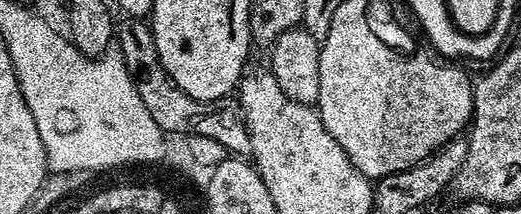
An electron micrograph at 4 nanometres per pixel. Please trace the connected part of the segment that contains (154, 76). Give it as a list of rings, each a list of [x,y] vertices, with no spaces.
[[[129,17],[126,23],[116,28],[115,43],[121,46],[119,58],[127,65],[127,69],[133,78],[135,89],[155,125],[161,127],[162,132],[170,136],[181,134],[181,137],[190,135],[206,135],[215,137],[229,153],[245,153],[249,151],[249,136],[245,129],[245,116],[241,113],[240,102],[236,98],[213,99],[211,101],[199,101],[195,97],[187,97],[175,85],[173,78],[166,73],[163,65],[157,60],[155,49],[155,37],[153,28],[148,22],[137,17]]]

